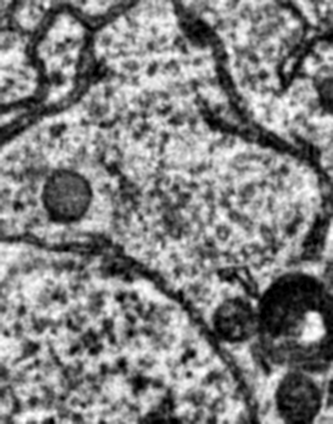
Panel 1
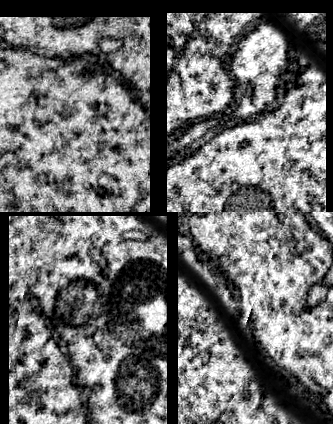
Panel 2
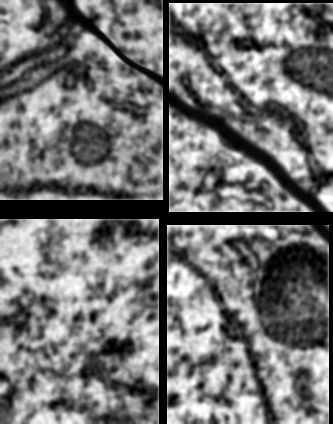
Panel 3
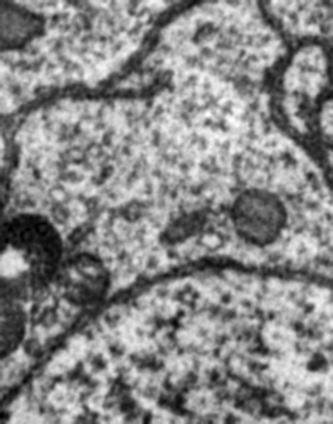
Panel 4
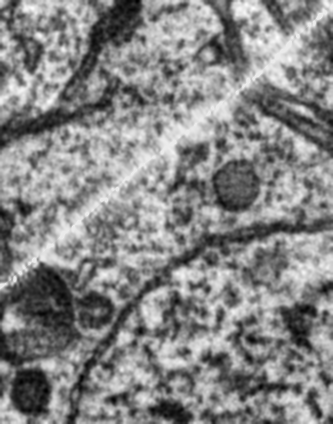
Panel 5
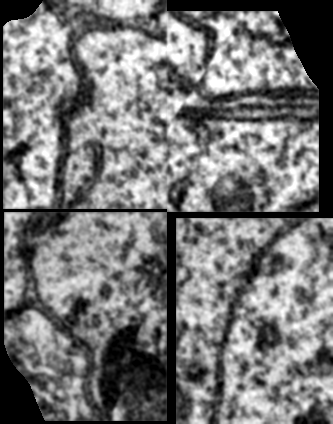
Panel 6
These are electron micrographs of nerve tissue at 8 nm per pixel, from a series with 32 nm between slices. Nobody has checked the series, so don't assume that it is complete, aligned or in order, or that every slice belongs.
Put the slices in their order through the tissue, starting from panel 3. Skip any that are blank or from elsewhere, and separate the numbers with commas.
3, 6, 5, 1, 2, 4

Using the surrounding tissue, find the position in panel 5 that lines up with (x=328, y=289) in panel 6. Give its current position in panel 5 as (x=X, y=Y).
(x=253, y=302)

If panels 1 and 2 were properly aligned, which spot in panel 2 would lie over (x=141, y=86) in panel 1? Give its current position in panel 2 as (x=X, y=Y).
(x=189, y=298)

